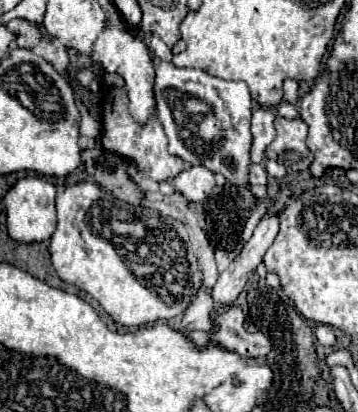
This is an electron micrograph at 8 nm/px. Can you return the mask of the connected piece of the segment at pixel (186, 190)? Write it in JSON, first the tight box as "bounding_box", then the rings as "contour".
{"bounding_box":[175,165,215,203],"contour":[[[203,165],[183,169],[175,177],[175,189],[191,203],[203,203],[211,195],[213,187],[215,187],[215,177]]]}

